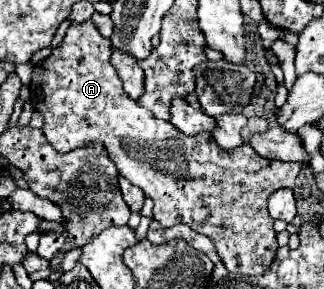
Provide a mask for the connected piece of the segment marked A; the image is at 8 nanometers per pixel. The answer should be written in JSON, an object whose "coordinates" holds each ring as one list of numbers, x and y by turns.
{"coordinates":[[88,19,84,25,70,25,60,47,35,65,30,103,44,117,42,131,50,145,68,153,100,141,120,175,154,201,154,219,162,227,186,223,208,235,232,273,266,273,278,249,274,219,266,207,268,197,282,187,294,189,302,165,260,157,246,143,226,153,212,141,210,133,192,137,180,133,172,123,156,119,124,93,110,55,110,39,102,37]]}

